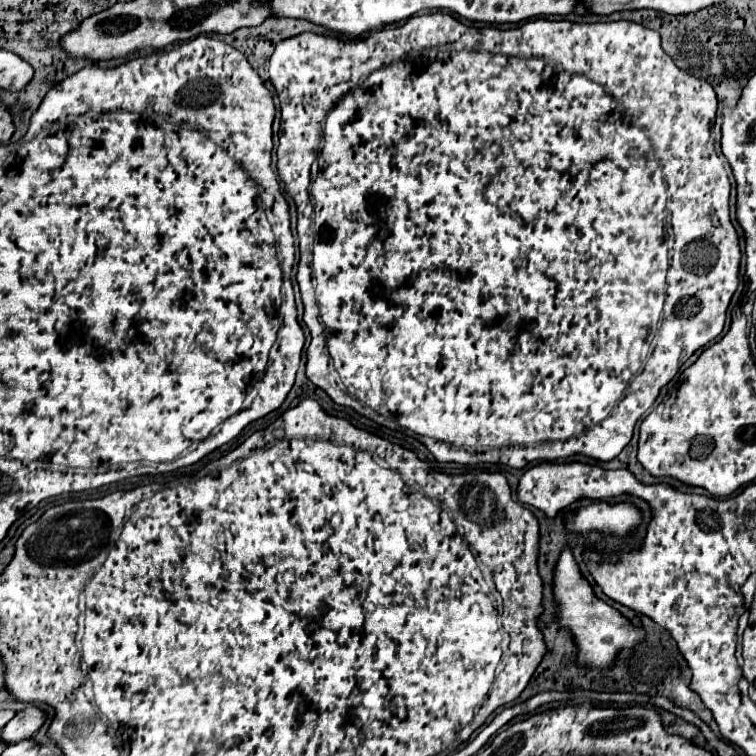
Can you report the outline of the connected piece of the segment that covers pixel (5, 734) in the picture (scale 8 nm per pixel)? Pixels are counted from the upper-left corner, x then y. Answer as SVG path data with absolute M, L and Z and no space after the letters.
M25 707L23 711L15 713L15 717L1 729L1 741L13 745L23 739L29 739L43 725L43 721L45 713L39 707Z

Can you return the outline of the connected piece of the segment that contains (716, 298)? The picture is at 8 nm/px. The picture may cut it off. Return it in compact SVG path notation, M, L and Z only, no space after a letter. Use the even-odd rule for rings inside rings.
M441 13L415 15L403 27L379 29L379 31L375 31L375 33L363 37L363 39L357 39L357 41L345 41L345 39L339 39L339 37L325 37L325 35L317 35L317 33L299 33L295 37L283 39L283 41L277 43L277 47L275 47L275 51L269 59L269 79L271 79L275 91L281 99L281 133L279 133L279 149L277 149L277 169L279 169L281 181L285 183L285 193L293 197L297 207L297 235L299 235L299 249L301 249L297 283L299 283L299 289L301 289L303 305L305 305L303 321L309 327L311 337L313 337L311 345L307 349L307 377L317 387L321 387L337 405L351 407L357 413L363 413L361 407L371 407L373 411L377 411L381 415L395 417L399 421L399 425L405 427L405 429L411 429L419 435L427 435L427 437L437 439L437 441L429 439L429 441L423 441L423 443L427 445L427 449L433 453L433 457L438 462L455 462L463 463L463 465L503 463L503 465L521 469L529 461L535 461L535 459L553 461L553 459L569 457L573 453L583 453L583 455L589 455L593 459L609 461L609 459L617 457L621 453L621 449L631 441L637 419L654 404L661 387L667 385L677 375L681 365L697 349L705 347L709 341L713 341L723 331L729 301L731 301L731 297L733 297L733 293L739 285L739 267L742 254L737 231L735 231L735 227L731 225L731 219L729 219L729 191L731 191L731 185L729 185L725 158L716 153L716 144L719 143L721 132L712 132L711 130L715 125L717 95L707 81L697 79L697 77L685 73L685 71L681 71L673 63L673 59L661 49L661 41L659 41L657 31L651 31L651 29L639 25L639 23L625 21L625 19L621 19L621 21L597 21L597 23L533 19L533 21L526 21L517 29L501 31L501 29L487 27L487 39L485 39L483 33L479 33L473 27L467 27L467 25L459 23L451 15L441 15ZM315 161L317 161L317 177L313 179L313 187L311 187L311 165ZM699 249L707 249L705 251L705 265L699 265L699 259L701 259ZM465 447L495 447L495 449L469 451Z

